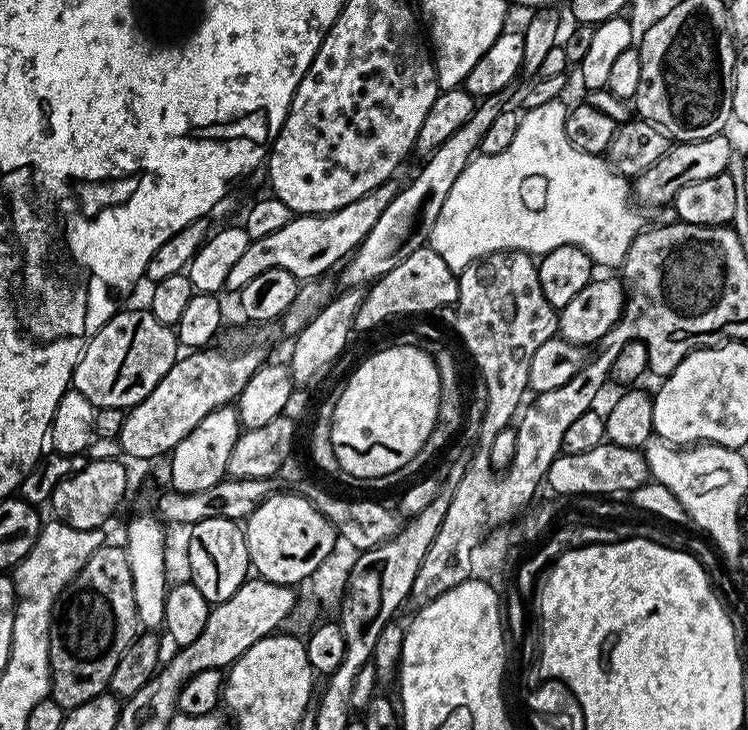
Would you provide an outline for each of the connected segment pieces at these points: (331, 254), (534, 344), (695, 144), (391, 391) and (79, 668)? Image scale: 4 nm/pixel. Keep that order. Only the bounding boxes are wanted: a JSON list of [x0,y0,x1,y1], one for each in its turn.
[[224,182,398,294],[456,252,558,450],[630,134,732,208],[331,344,439,480],[50,543,138,709]]

